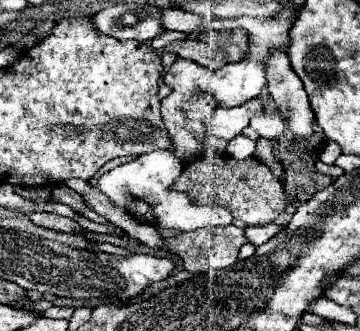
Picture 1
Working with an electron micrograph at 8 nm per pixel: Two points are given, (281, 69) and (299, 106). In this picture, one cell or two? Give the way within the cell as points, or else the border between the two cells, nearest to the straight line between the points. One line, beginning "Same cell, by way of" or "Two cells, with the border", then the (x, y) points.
Same cell, by way of (291, 89)

